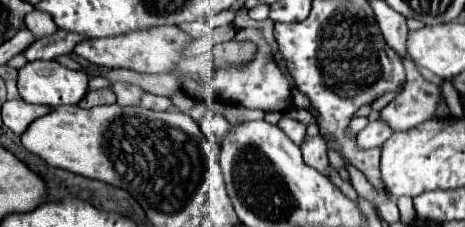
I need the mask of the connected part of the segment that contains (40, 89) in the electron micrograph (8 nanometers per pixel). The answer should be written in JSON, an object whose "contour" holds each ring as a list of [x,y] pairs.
{"contour":[[[27,62],[19,70],[17,88],[25,102],[47,104],[51,108],[77,104],[87,94],[89,76],[81,70],[69,70],[59,62]]]}

